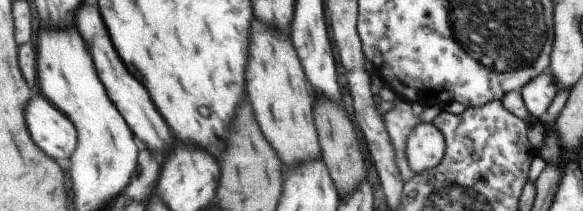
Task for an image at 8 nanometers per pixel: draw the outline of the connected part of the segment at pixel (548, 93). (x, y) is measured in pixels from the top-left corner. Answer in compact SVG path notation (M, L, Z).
M544 71L542 75L538 75L530 83L526 83L520 89L520 95L522 95L522 101L524 101L526 109L530 111L530 115L540 119L540 115L546 113L548 105L552 103L556 91L560 91L556 85L556 79L550 75L550 71Z

